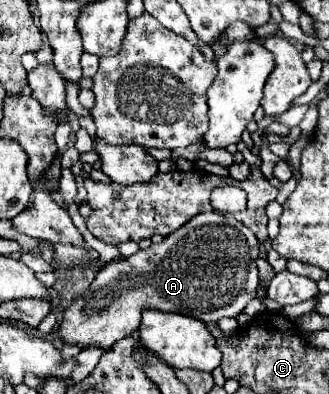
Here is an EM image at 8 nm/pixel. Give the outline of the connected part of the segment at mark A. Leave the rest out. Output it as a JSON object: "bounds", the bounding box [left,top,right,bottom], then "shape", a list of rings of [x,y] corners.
{"bounds":[58,212,258,352],"shape":[[[220,212],[198,214],[198,218],[192,218],[160,244],[106,264],[92,284],[64,310],[58,336],[64,344],[74,344],[80,350],[98,346],[108,352],[112,344],[138,330],[140,314],[148,308],[186,314],[202,322],[238,316],[250,300],[258,298],[258,252],[258,240],[240,222],[232,220],[228,224]]]}

